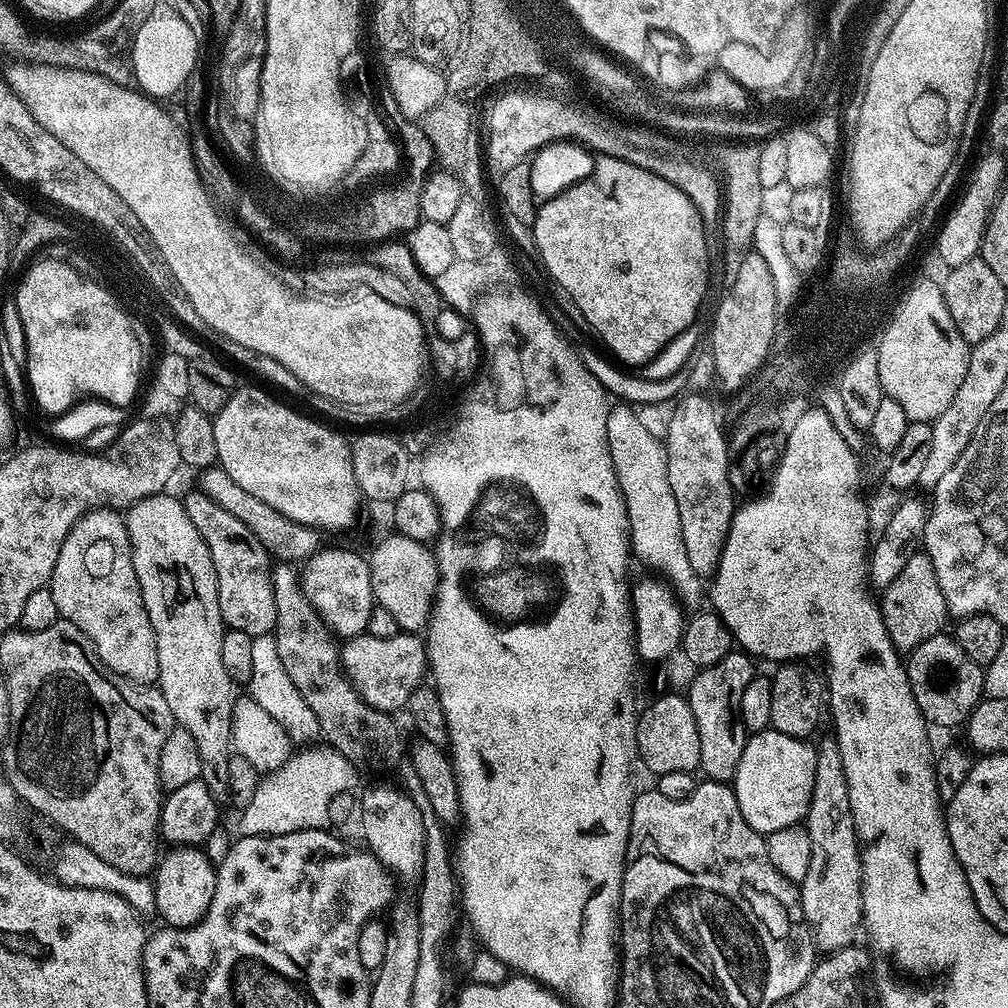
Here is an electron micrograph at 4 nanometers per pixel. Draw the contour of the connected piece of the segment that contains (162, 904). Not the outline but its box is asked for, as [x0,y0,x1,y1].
[154,847,216,928]

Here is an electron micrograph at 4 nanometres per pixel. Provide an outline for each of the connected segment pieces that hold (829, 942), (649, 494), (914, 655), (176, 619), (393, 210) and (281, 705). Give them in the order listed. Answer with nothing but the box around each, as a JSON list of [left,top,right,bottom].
[[799,739,864,953],[604,402,702,596],[906,634,984,728],[126,495,238,802],[360,90,436,246],[246,635,320,745]]

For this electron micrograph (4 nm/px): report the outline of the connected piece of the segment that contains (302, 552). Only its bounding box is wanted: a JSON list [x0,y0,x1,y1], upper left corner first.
[202,466,321,562]

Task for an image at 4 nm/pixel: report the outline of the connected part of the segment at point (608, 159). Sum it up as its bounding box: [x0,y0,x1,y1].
[531,156,708,366]

